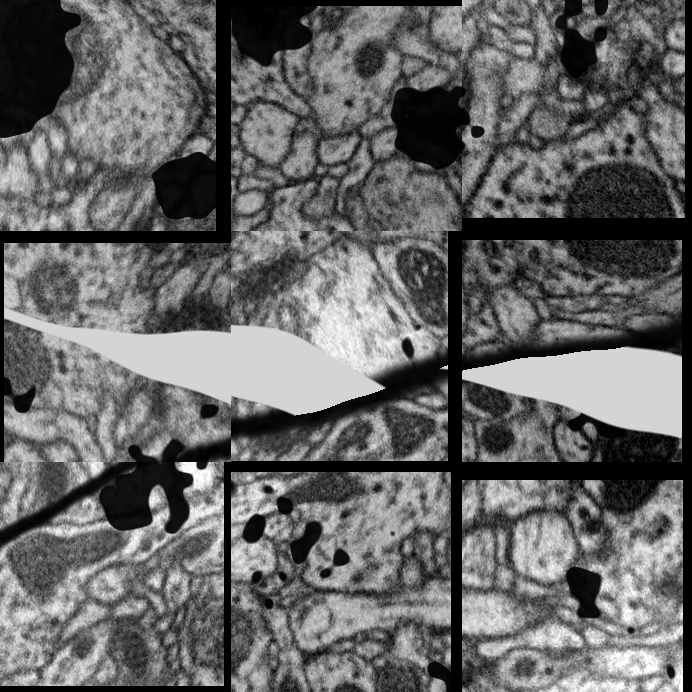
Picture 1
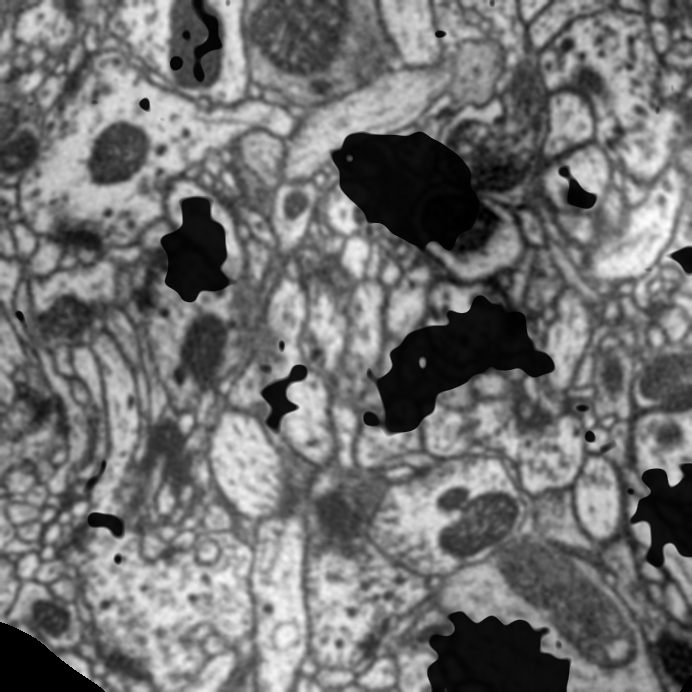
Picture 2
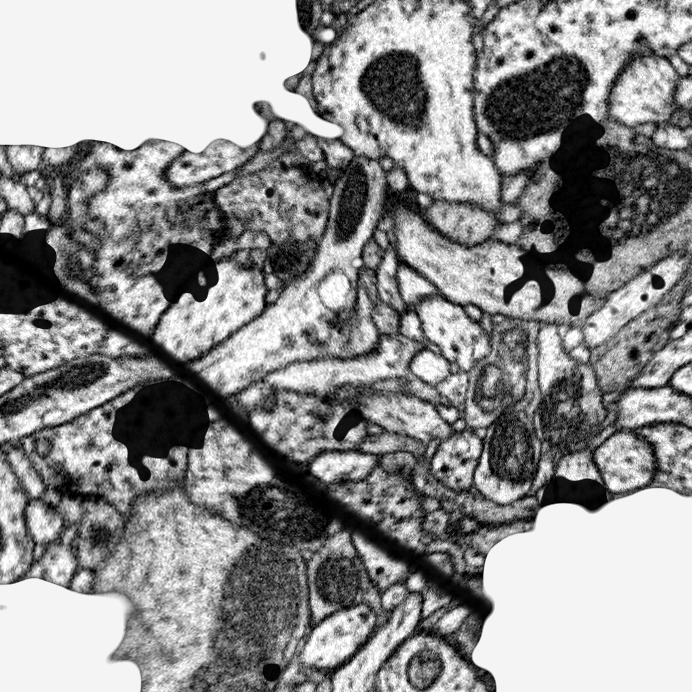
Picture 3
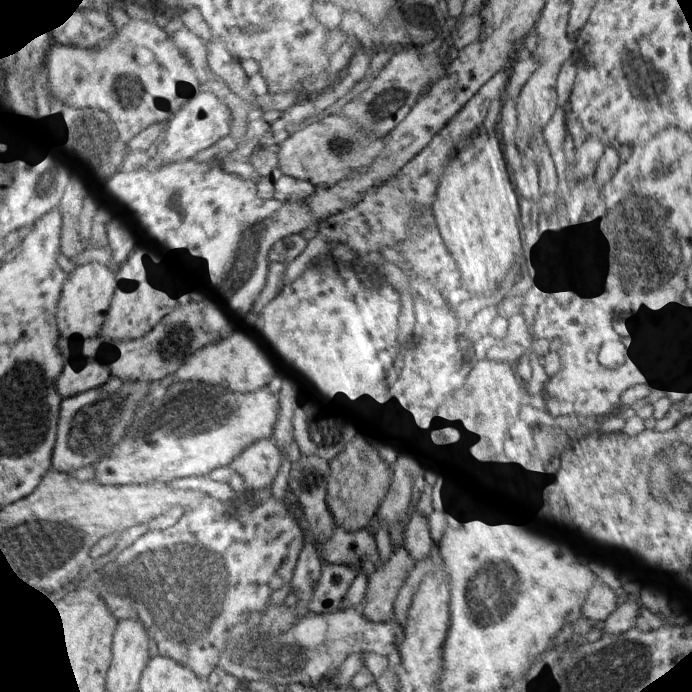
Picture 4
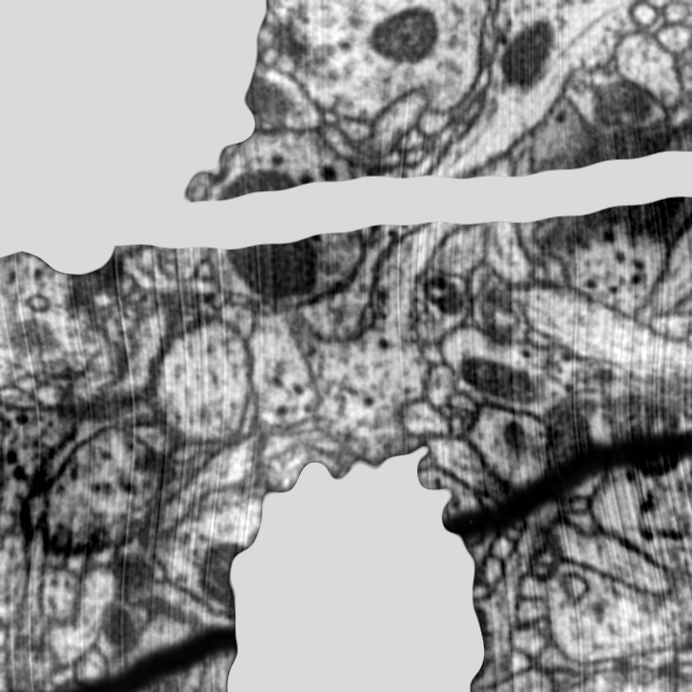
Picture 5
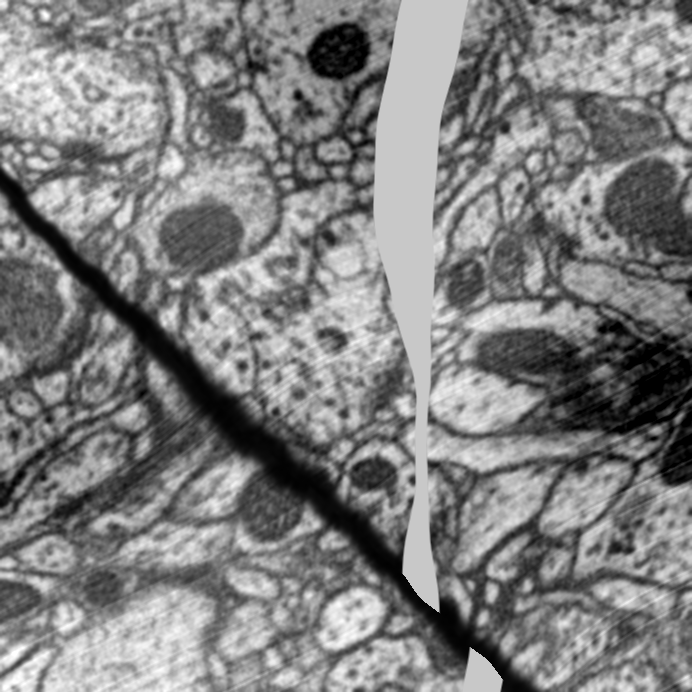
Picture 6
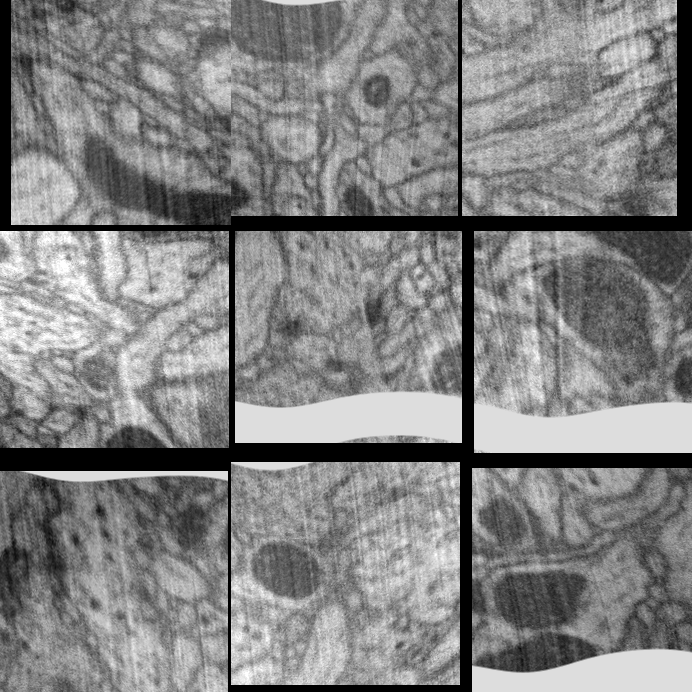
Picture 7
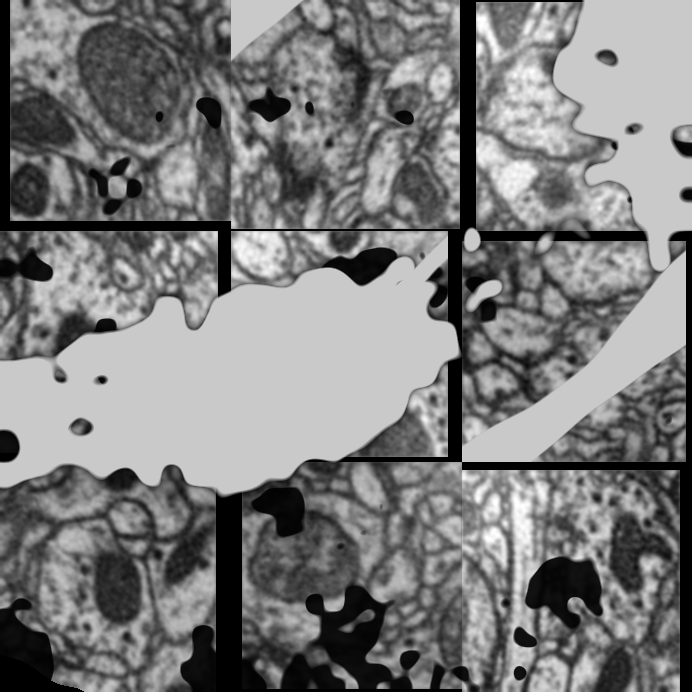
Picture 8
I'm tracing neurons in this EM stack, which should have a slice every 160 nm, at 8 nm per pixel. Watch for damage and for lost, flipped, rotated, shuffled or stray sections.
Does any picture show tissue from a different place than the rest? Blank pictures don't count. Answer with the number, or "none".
7

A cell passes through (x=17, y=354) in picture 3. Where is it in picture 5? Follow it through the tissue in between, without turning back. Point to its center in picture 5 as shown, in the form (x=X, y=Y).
(x=0, y=336)

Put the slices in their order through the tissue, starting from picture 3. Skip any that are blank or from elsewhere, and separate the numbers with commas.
3, 2, 5, 6, 4, 1, 8

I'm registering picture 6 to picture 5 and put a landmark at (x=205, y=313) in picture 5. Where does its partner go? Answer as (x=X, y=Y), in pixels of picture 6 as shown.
(x=147, y=294)

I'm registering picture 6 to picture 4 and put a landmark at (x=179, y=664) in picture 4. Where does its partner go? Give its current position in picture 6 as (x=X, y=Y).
(x=677, y=140)

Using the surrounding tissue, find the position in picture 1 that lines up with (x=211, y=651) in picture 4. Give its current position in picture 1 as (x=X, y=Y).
(x=616, y=144)

